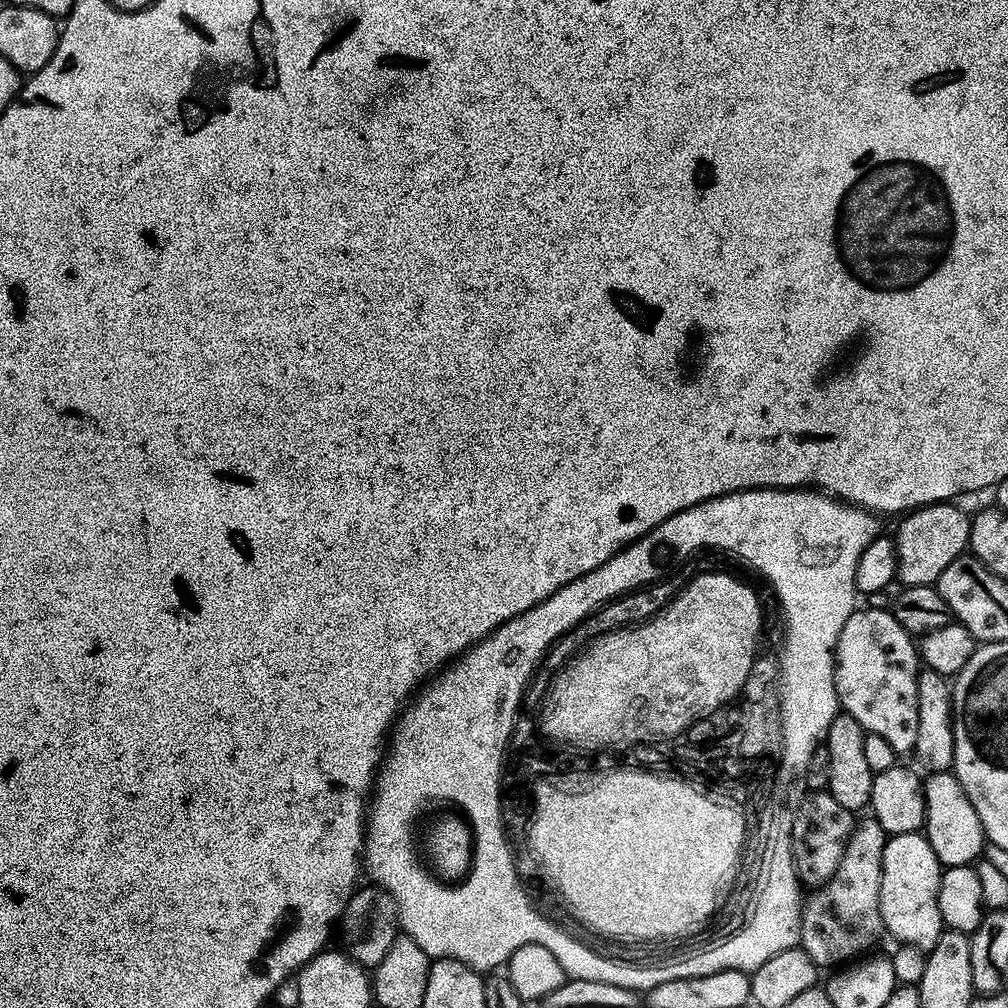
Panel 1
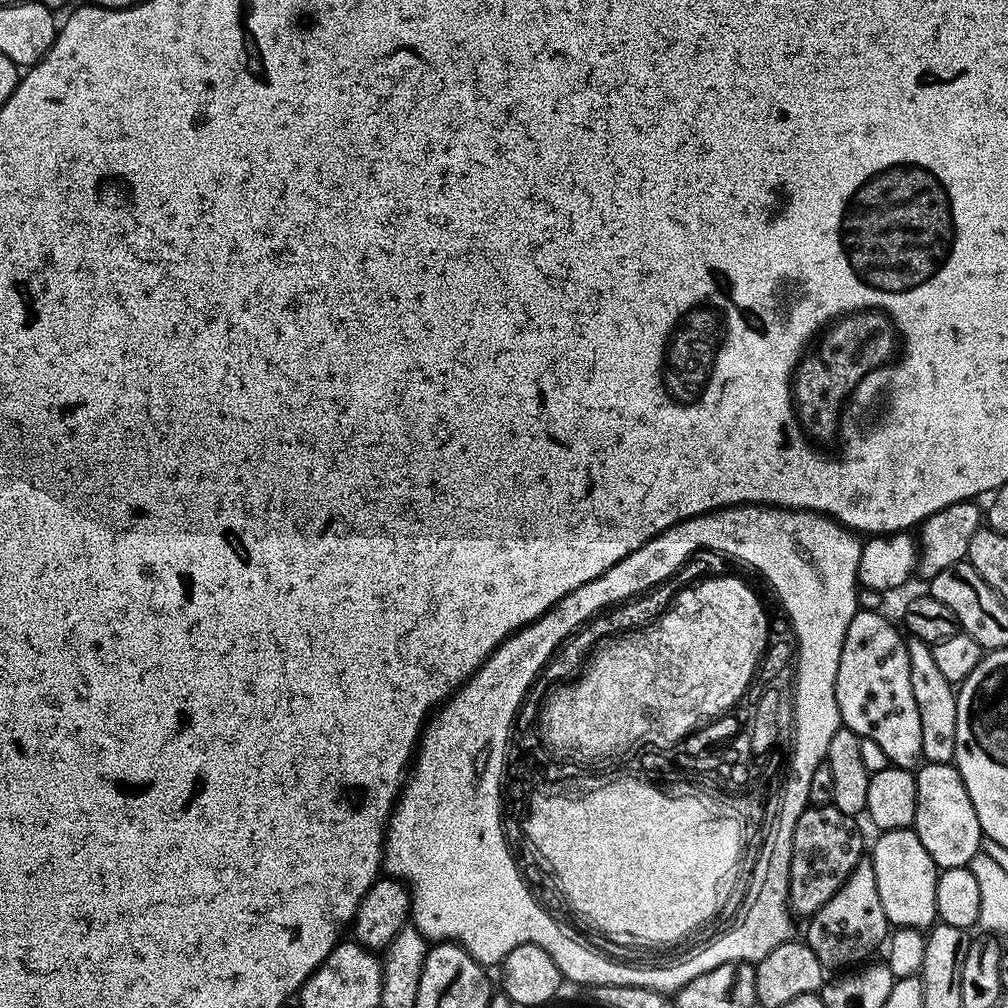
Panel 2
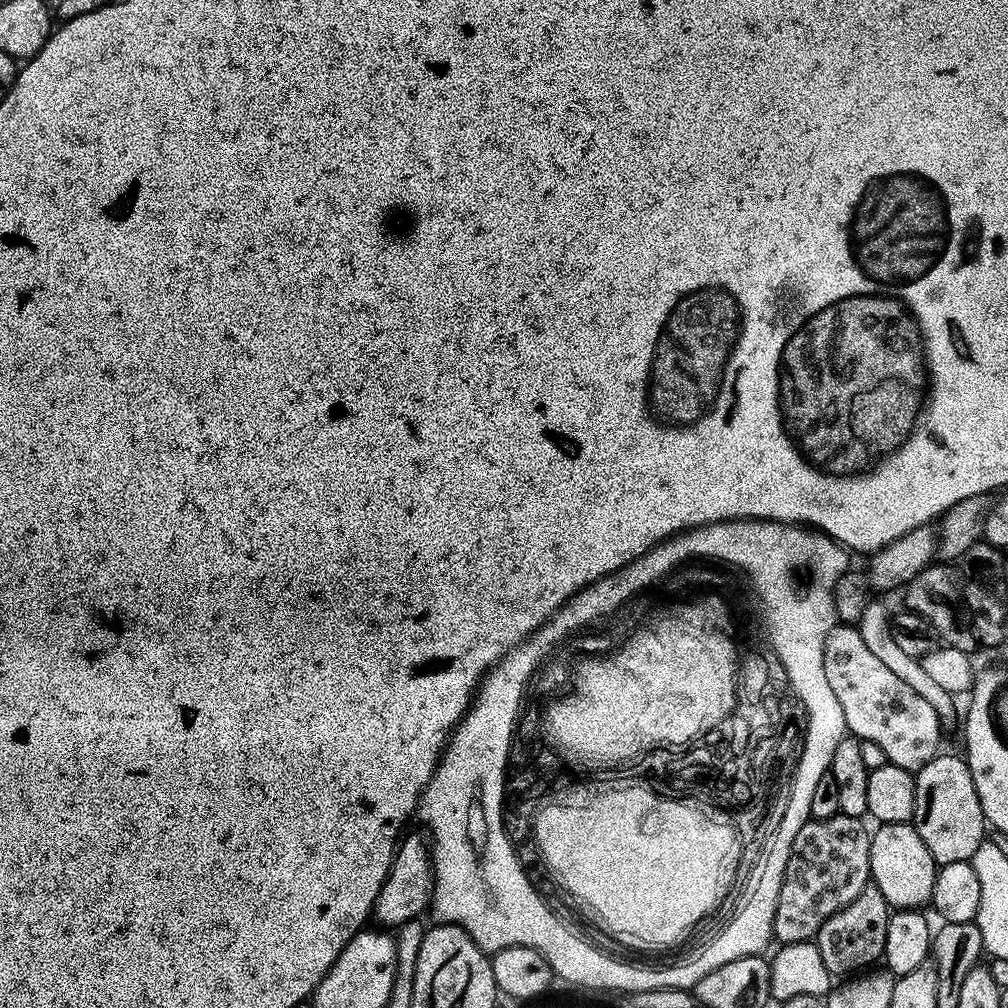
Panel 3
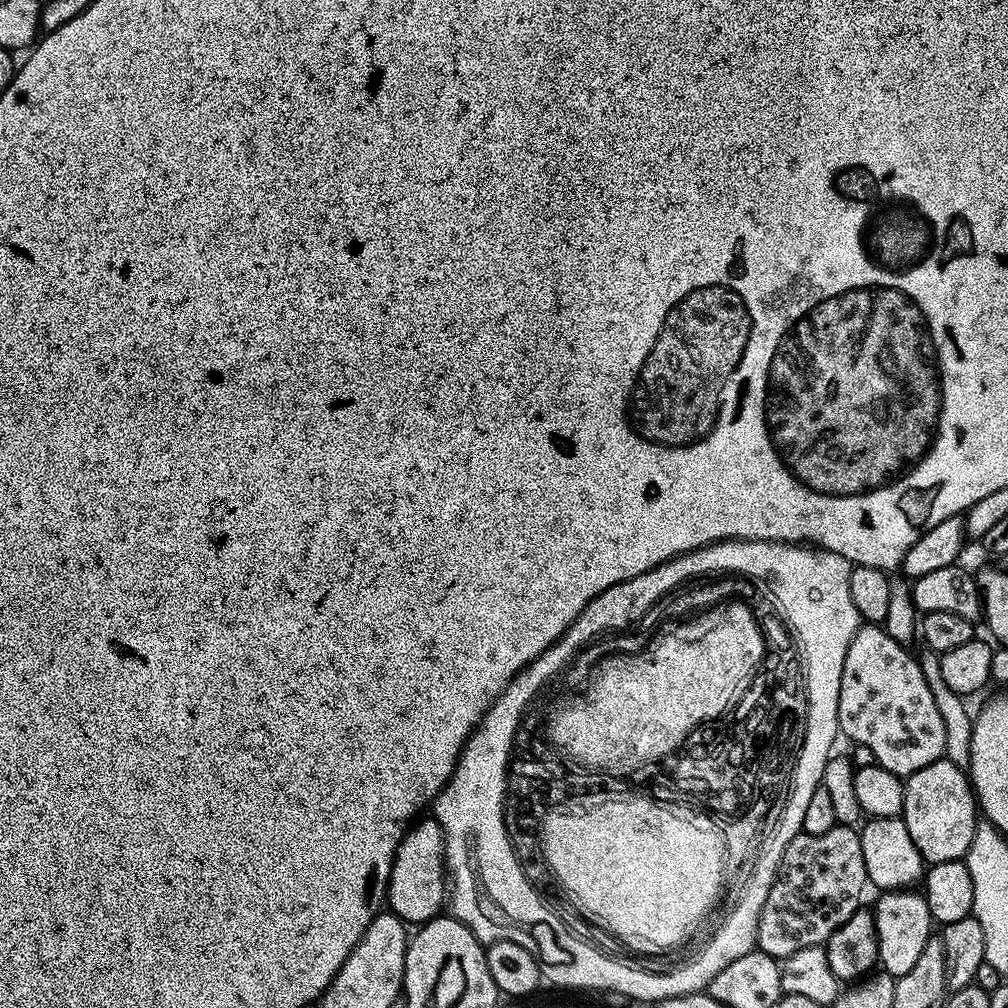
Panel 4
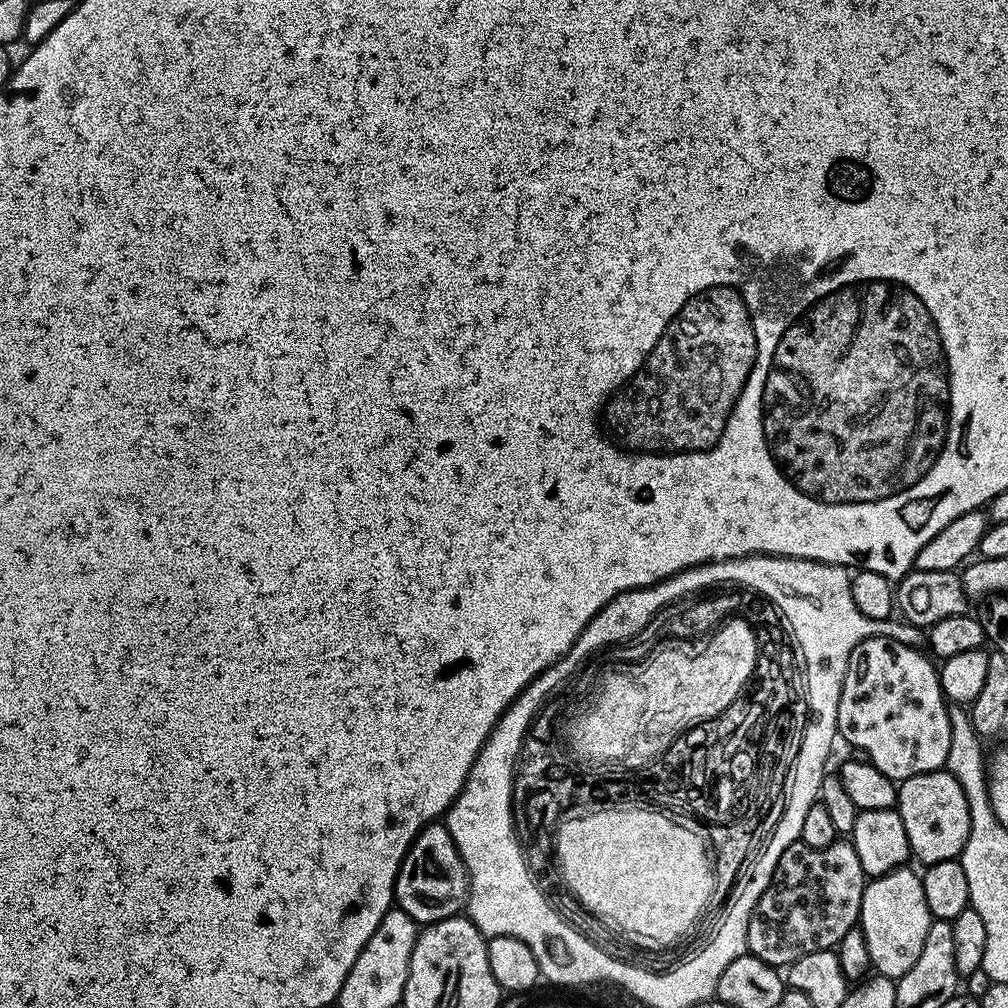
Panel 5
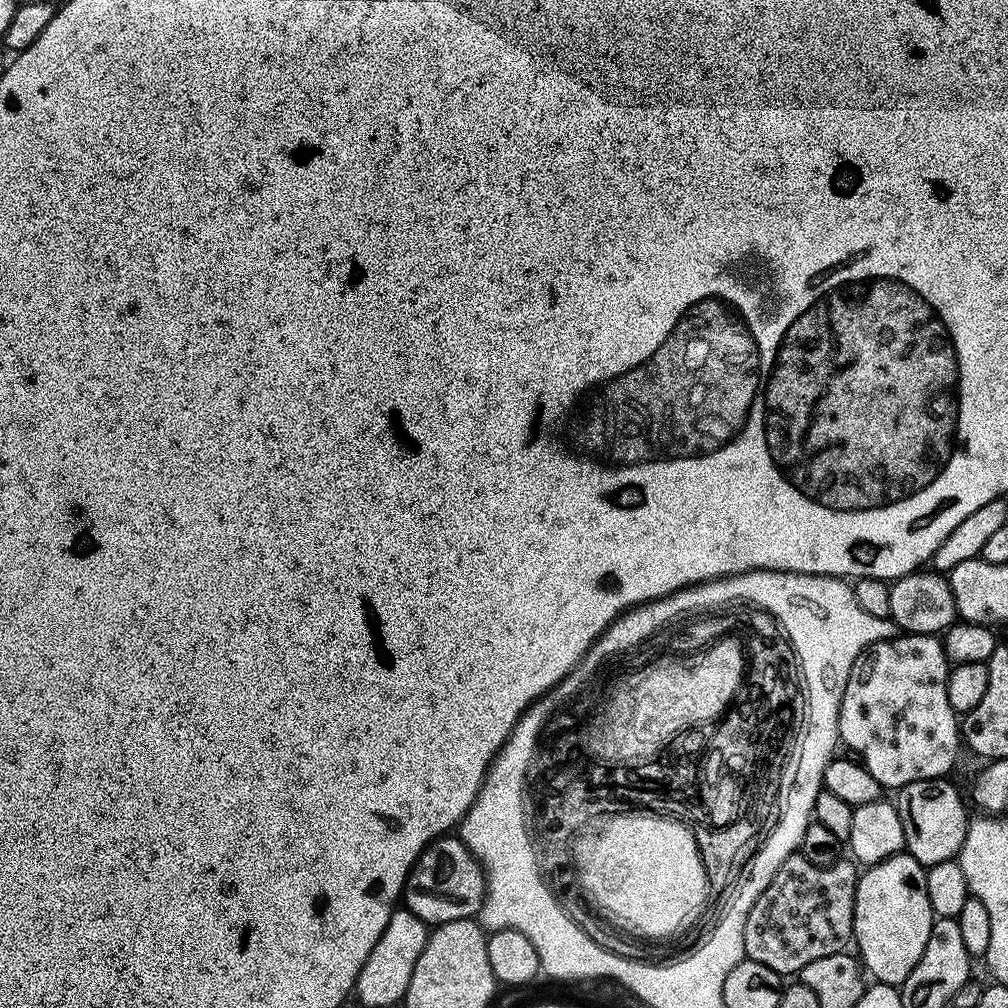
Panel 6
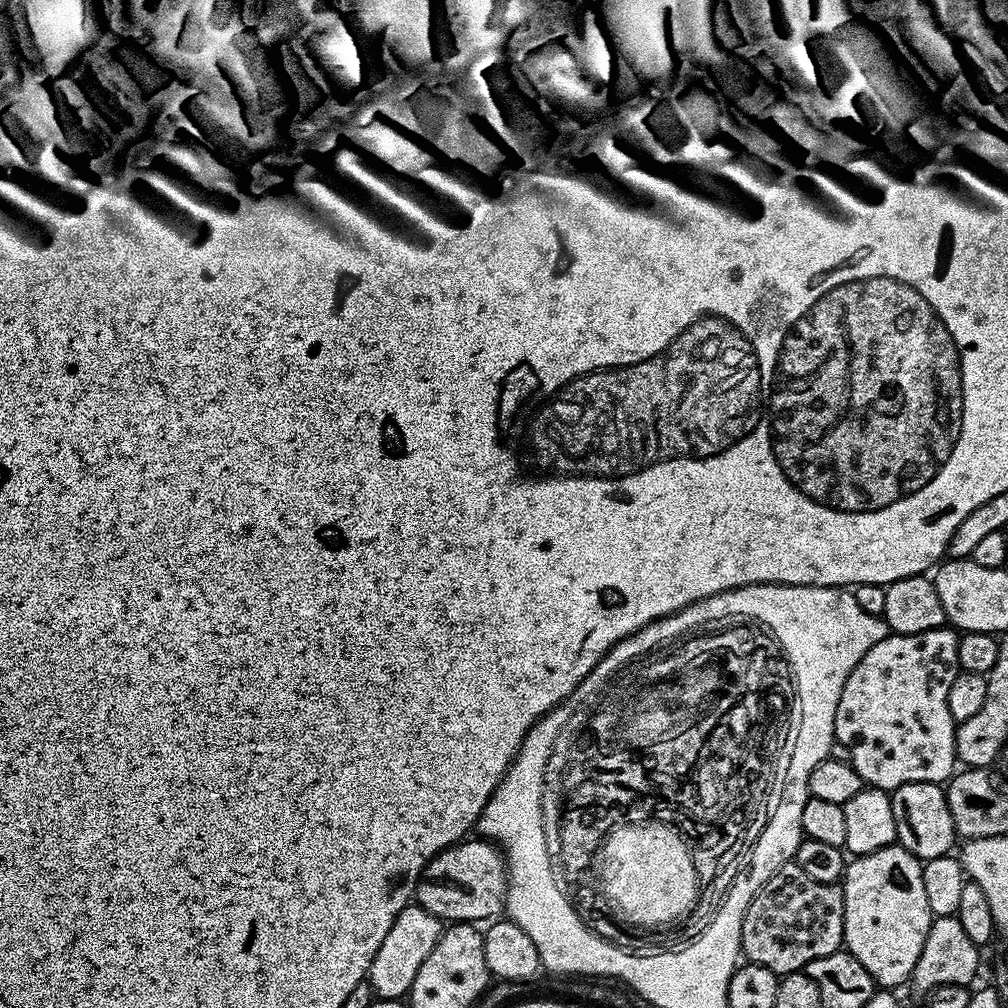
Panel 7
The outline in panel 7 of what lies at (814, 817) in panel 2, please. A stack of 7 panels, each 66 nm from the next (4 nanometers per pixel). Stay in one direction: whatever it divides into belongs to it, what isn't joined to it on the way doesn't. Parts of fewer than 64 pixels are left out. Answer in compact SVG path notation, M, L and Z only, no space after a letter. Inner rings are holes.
M795 862L784 864L758 890L750 902L742 922L742 942L740 951L749 964L766 966L778 978L789 976L792 972L807 969L814 958L826 958L826 954L841 951L844 943L844 889L839 883L823 884L815 881Z

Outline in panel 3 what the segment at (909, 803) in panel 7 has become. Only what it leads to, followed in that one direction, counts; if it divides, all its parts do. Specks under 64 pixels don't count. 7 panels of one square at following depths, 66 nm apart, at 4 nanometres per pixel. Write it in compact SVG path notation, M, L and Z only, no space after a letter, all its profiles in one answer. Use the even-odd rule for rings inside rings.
M937 754L915 773L915 778L916 797L910 823L918 838L926 842L926 850L930 850L937 865L971 861L975 851L986 840L986 821L967 759L960 754Z

